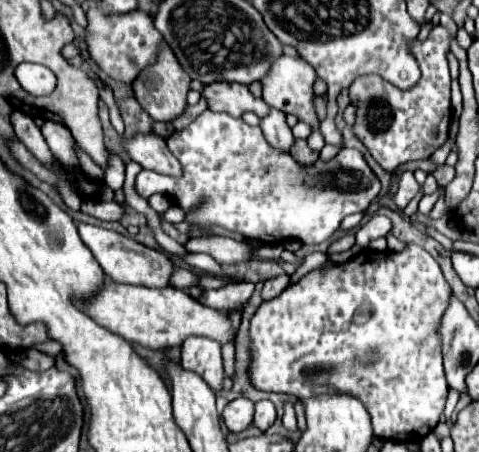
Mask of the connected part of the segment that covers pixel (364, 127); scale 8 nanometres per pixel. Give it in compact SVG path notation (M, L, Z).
M433 26L427 40L415 40L411 48L421 66L421 78L417 86L399 90L381 76L369 74L357 78L349 88L351 104L357 106L353 130L367 146L371 156L391 174L405 162L427 160L437 148L441 148L447 142L451 120L451 78L447 64L447 54L451 50L449 30Z

